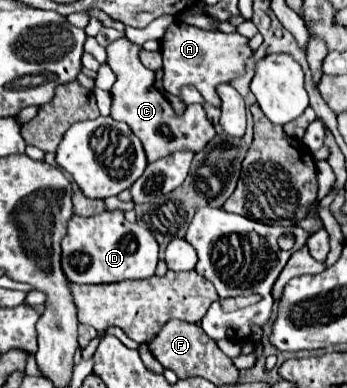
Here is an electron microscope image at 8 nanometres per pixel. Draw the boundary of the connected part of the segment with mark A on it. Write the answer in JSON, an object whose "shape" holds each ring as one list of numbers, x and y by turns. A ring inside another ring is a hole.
{"shape":[[172,22,160,40,162,56,164,56,164,90,170,94,180,94,182,86,194,84,200,94,212,106,218,106,216,86,222,82,230,82,236,76,244,74,244,64,252,56,248,48,248,38,232,32,212,32,200,30,196,26,188,26,184,22]]}

